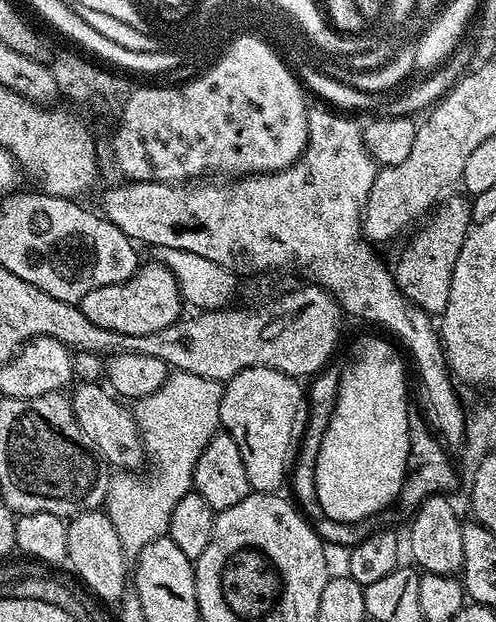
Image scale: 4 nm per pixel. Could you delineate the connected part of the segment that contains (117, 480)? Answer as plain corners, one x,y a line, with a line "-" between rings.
172,371
167,381
153,394
143,396
134,401
133,415
139,434
143,437
143,450
149,464
142,474
136,474
131,470
123,470
111,476
111,485
107,487
107,499
105,511
113,526
117,526
117,538
121,538
121,546
128,554
137,554
149,546
157,538
167,535
169,518
173,514
173,506
181,498
185,498
187,492
192,491
195,482
195,467
197,458
209,446
209,442
220,431
219,411
221,410
221,398
223,397
223,384
209,378
197,378
197,374

